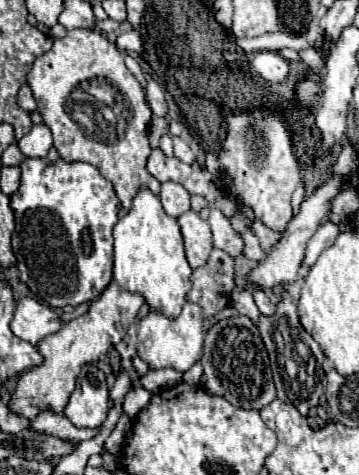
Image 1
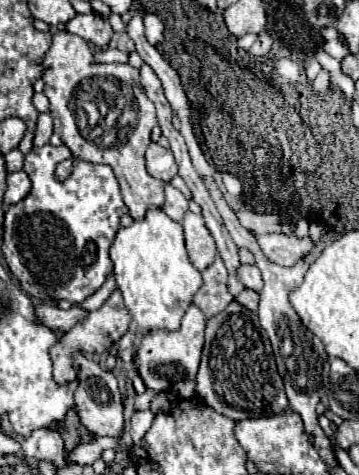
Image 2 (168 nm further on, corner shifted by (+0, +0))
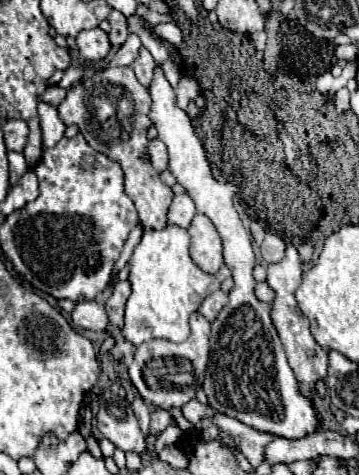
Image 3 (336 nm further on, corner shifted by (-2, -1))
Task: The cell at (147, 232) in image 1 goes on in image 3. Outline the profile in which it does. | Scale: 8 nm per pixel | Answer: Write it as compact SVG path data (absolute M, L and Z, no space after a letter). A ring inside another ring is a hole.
M168 224L164 230L144 232L140 244L136 246L136 250L130 258L130 276L128 276L128 280L132 282L132 294L126 302L126 318L124 318L124 326L122 326L124 338L128 342L132 342L134 346L140 346L154 338L164 338L170 342L184 342L190 334L190 326L188 326L190 314L196 312L200 308L200 304L204 302L204 298L210 296L214 290L218 290L221 283L230 276L230 270L226 266L222 266L216 274L202 272L192 262L188 248L190 248L188 232L184 228L176 228L172 224Z

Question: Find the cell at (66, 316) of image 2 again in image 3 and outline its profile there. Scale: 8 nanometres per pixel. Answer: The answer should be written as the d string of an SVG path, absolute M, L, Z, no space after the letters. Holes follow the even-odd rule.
M88 300L88 302L76 304L76 308L72 312L72 320L78 328L84 328L84 330L106 330L110 326L108 312L106 312L104 304L98 300Z

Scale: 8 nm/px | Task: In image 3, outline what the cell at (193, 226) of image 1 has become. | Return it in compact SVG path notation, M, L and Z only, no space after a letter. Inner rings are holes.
M196 214L188 228L188 234L192 236L192 246L190 246L192 260L198 264L200 270L208 274L216 274L224 264L222 240L216 232L216 226L208 220L208 216Z

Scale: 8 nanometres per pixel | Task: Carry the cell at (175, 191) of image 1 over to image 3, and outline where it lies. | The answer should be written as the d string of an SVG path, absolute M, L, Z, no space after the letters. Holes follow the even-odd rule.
M178 194L174 196L170 210L168 210L168 224L180 226L180 228L188 228L192 218L196 214L196 206L192 202L192 198L188 194Z

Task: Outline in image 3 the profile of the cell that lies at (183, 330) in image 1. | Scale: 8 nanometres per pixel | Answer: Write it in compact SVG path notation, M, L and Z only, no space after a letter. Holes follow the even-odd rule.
M194 312L190 316L190 324L192 324L192 334L186 342L174 344L168 340L150 340L138 346L134 362L128 368L128 374L146 404L164 410L182 408L186 402L190 402L196 396L196 390L202 388L204 372L208 366L208 350L210 350L208 346L210 322L204 320L202 314Z

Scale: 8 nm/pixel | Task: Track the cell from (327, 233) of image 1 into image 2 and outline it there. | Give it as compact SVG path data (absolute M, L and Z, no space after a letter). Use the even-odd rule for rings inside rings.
M270 233L270 235L258 235L256 237L264 257L270 261L270 263L276 263L276 265L284 265L284 267L292 267L296 265L300 259L306 259L316 243L312 241L312 237L294 237L294 235L276 235L276 233Z

